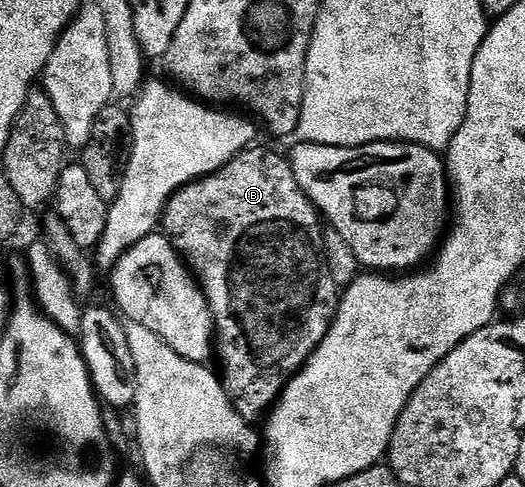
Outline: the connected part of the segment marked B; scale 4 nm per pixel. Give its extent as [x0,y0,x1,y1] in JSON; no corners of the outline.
[162,147,338,423]

